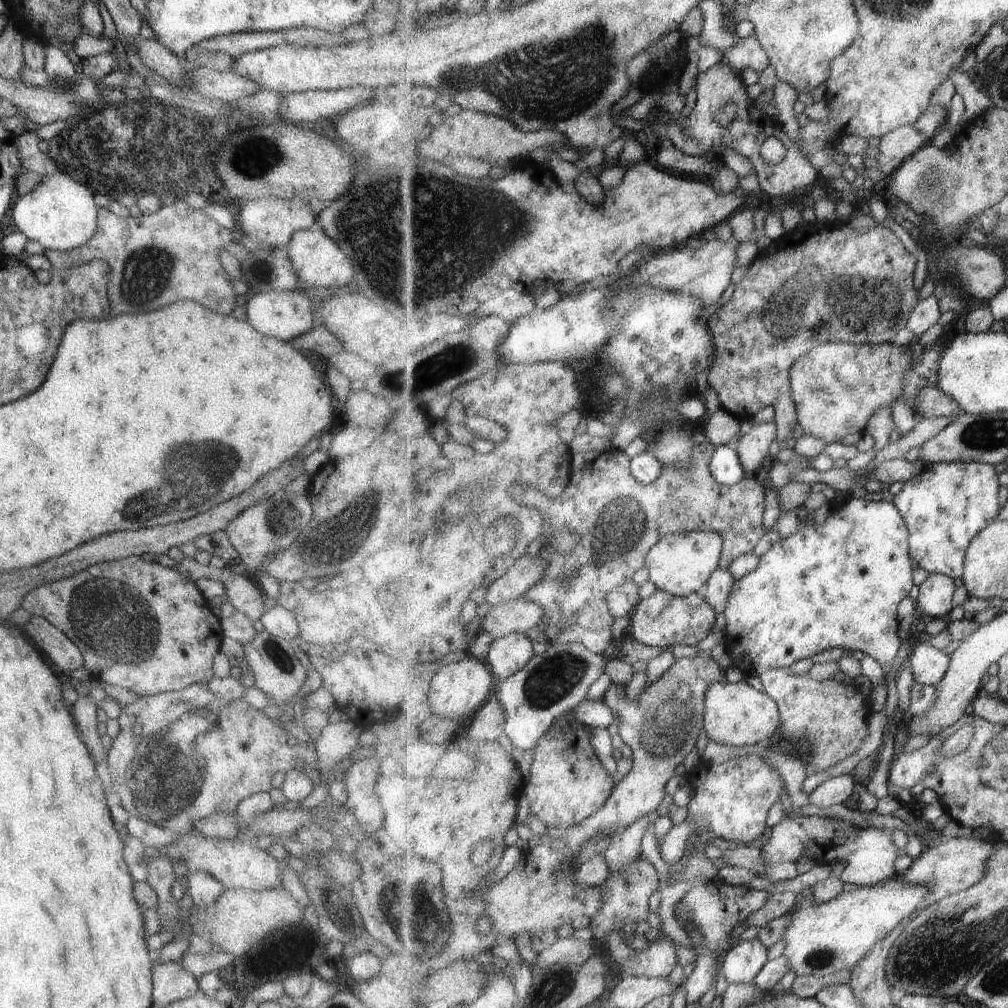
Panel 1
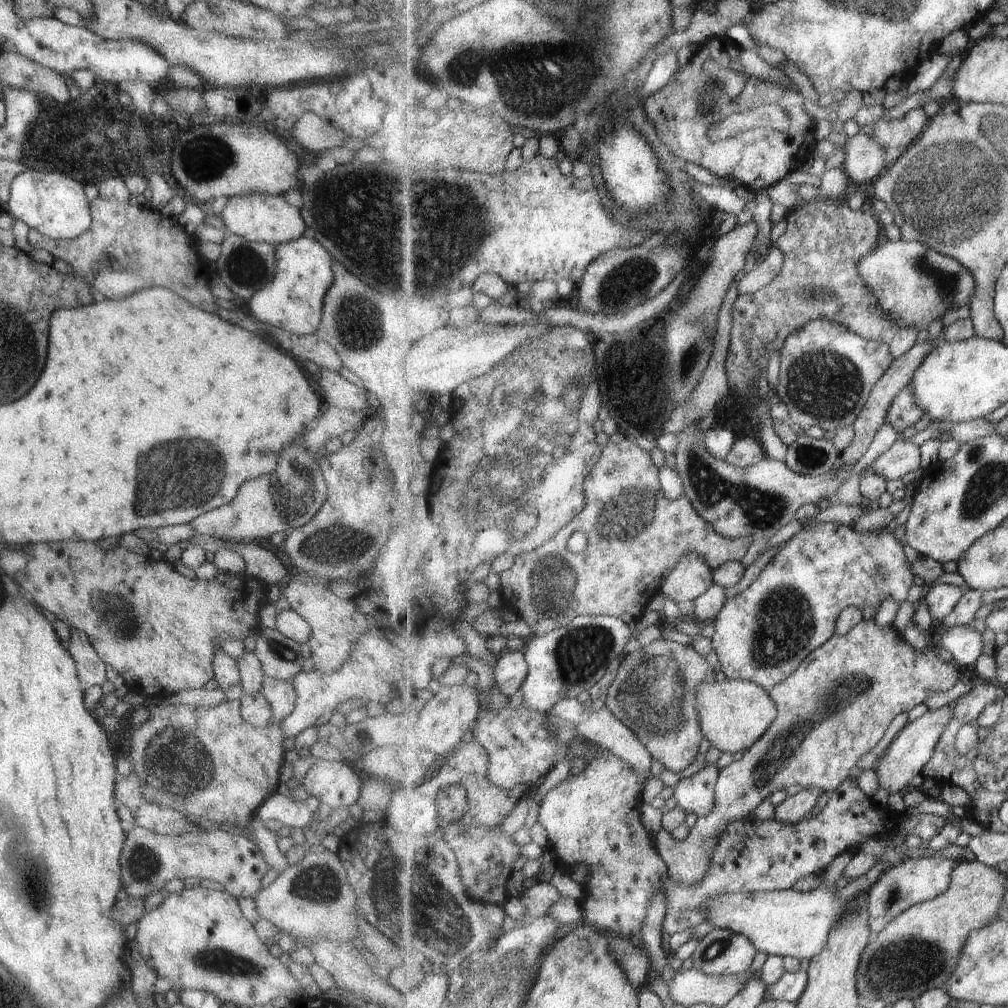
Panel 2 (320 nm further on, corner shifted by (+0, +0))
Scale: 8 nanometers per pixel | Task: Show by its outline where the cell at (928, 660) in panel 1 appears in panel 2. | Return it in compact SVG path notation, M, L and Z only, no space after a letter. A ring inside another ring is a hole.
M968 625L942 631L941 646L951 653L952 662L961 669L976 664L983 654L983 644L981 633Z

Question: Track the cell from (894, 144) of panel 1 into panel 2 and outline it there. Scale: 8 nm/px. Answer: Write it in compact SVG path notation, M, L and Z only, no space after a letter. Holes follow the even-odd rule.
M858 133L844 144L843 170L854 185L873 183L888 168L885 146L871 135Z

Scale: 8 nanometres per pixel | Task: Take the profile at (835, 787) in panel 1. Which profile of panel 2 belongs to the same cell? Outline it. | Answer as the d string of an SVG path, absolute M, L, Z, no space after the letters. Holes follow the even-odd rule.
M804 789L796 795L787 797L776 806L777 820L789 824L802 821L817 806L819 792L818 790Z

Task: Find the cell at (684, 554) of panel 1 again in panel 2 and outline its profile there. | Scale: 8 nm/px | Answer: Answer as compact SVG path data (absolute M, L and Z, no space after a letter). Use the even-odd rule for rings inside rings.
M689 553L668 576L661 594L677 604L695 602L715 584L712 569L699 554Z

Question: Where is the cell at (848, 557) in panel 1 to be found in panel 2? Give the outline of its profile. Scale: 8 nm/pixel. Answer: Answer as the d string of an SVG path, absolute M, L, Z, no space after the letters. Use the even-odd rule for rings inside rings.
M839 523L810 524L797 531L768 559L765 568L742 593L727 600L714 623L716 633L711 638L712 646L726 678L745 679L770 691L789 678L809 654L831 640L837 618L845 608L877 608L888 596L901 604L909 598L914 584L912 565L907 562L905 550L893 533L885 529L862 533Z

